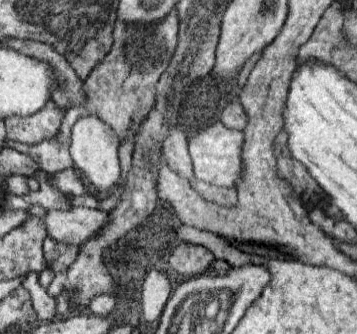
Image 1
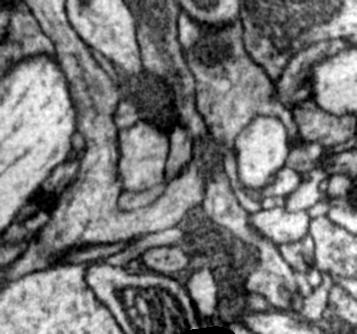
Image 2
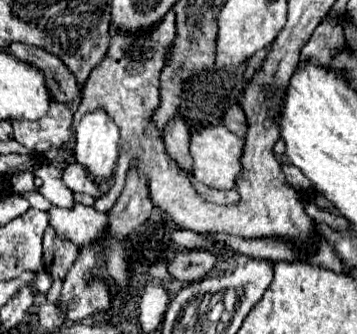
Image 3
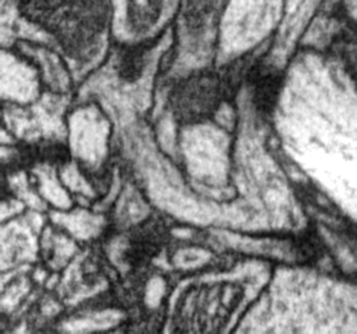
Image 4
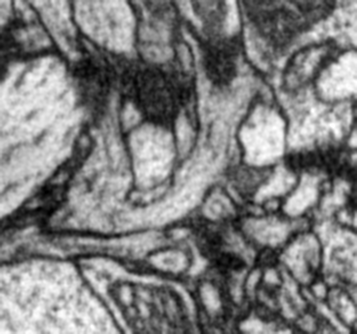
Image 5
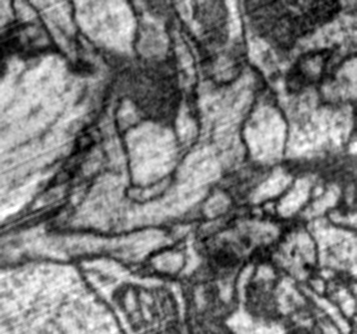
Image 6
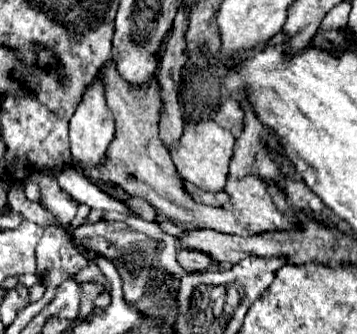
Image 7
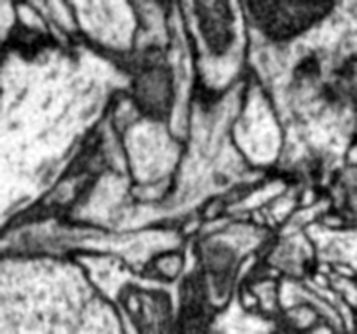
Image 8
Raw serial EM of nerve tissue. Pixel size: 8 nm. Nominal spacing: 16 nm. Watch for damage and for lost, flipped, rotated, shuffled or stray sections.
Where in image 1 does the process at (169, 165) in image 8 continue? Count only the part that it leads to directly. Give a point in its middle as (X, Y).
(218, 153)

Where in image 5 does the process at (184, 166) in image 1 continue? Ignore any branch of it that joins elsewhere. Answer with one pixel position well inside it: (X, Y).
(183, 136)

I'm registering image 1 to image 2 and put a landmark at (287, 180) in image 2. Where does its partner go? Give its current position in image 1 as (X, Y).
(70, 180)

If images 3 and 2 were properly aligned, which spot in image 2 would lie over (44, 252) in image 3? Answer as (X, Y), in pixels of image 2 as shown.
(313, 254)

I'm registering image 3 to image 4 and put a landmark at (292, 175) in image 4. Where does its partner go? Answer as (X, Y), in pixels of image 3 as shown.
(292, 179)

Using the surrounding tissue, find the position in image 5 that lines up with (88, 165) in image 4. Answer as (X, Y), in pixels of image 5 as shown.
(263, 170)

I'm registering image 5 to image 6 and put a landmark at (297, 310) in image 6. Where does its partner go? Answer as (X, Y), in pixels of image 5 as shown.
(300, 316)

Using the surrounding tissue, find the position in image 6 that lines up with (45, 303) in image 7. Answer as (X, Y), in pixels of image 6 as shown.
(311, 297)

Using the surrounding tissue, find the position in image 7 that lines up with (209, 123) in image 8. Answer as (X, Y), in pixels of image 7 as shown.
(138, 117)

